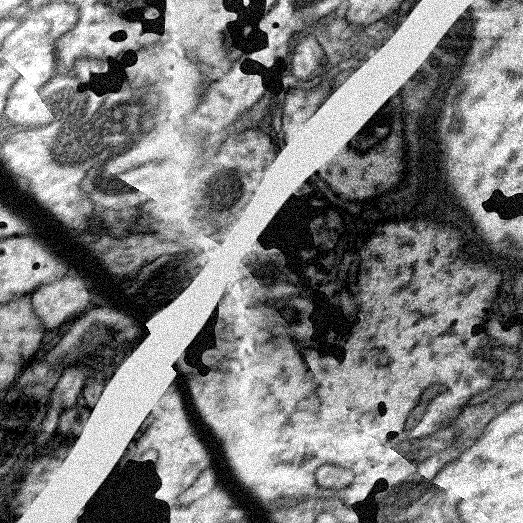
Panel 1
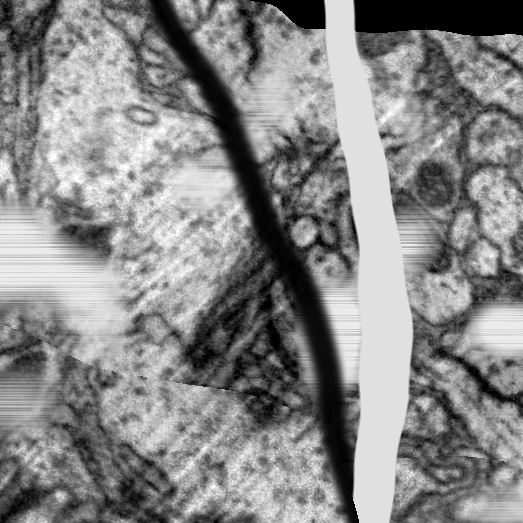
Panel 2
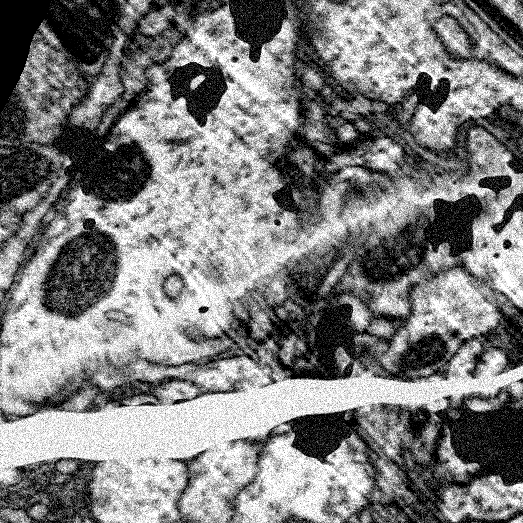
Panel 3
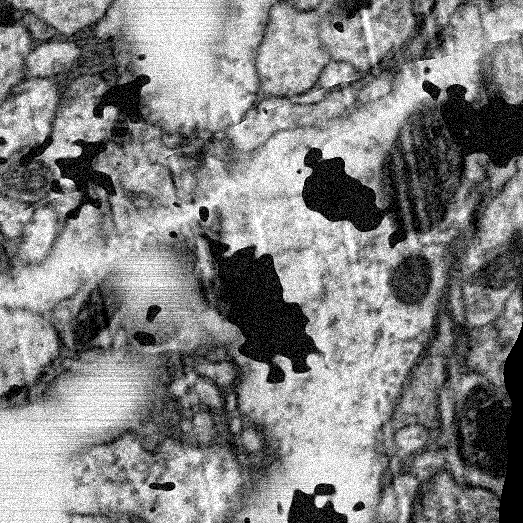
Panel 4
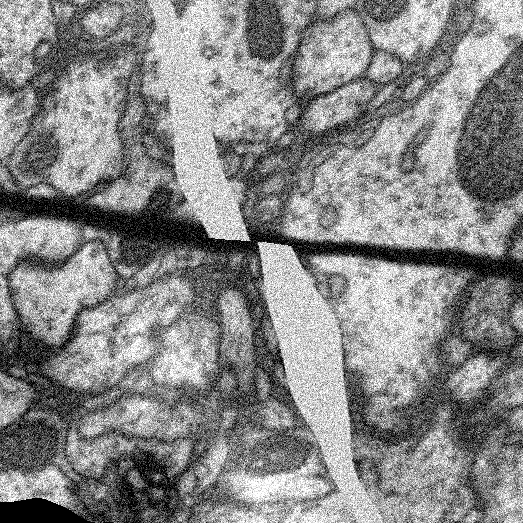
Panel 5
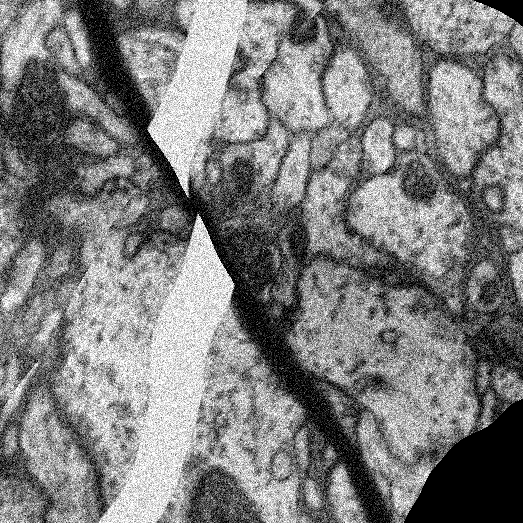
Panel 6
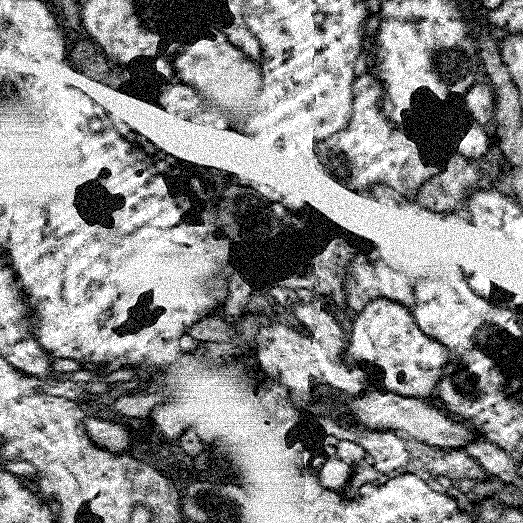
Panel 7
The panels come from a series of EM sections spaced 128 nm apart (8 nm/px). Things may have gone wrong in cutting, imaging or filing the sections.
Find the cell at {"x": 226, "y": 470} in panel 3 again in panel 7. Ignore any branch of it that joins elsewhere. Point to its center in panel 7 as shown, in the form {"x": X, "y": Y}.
{"x": 208, "y": 61}

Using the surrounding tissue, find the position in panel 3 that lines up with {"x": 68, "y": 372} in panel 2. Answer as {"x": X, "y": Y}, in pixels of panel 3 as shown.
{"x": 125, "y": 55}

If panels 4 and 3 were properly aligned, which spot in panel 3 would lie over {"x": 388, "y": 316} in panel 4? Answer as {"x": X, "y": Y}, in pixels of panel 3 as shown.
{"x": 150, "y": 147}

